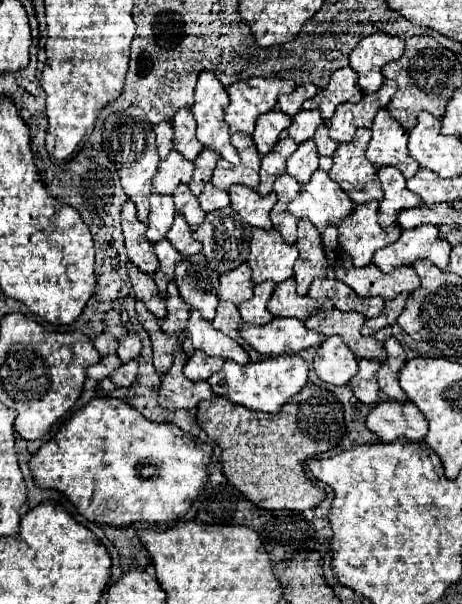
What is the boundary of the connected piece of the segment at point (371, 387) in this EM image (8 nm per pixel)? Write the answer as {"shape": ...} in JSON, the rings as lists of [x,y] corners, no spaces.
{"shape":[[[360,360],[358,362],[360,370],[358,374],[350,380],[350,386],[354,390],[354,396],[366,404],[366,406],[374,406],[378,402],[378,382],[376,382],[376,372],[380,370],[380,362],[378,360]]]}

